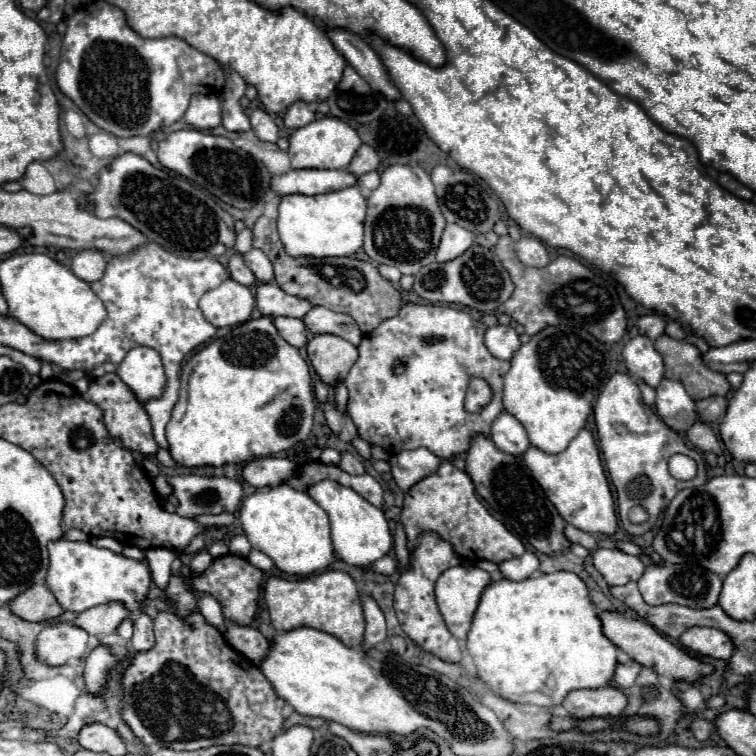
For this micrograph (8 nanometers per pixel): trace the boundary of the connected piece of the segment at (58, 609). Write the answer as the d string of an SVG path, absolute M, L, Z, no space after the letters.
M34 584L28 588L28 592L22 592L16 596L16 600L12 600L10 608L28 622L56 620L64 614L64 608L58 604L56 596L46 584Z

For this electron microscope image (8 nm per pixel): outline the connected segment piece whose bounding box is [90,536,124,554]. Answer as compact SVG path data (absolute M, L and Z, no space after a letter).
M112 537L90 538L90 542L98 548L108 548L108 550L112 550L116 554L121 554L124 549L124 545Z

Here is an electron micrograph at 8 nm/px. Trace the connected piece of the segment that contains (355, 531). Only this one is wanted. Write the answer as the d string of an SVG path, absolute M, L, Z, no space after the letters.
M322 480L320 484L314 484L312 488L308 488L308 494L330 516L334 550L344 562L354 564L354 566L370 566L372 562L380 560L382 556L386 556L392 550L392 534L390 534L384 512L372 506L360 494L352 492L352 488L340 486L334 480Z

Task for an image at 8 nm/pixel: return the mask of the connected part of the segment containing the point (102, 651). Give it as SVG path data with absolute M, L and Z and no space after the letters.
M98 644L86 658L86 670L84 670L86 690L92 694L102 694L106 674L114 664L116 664L116 658L108 652L108 648Z

